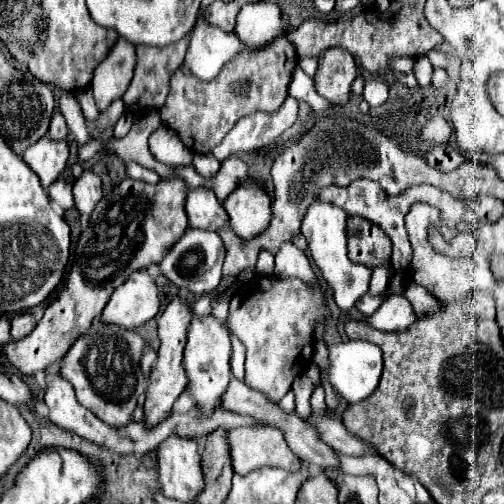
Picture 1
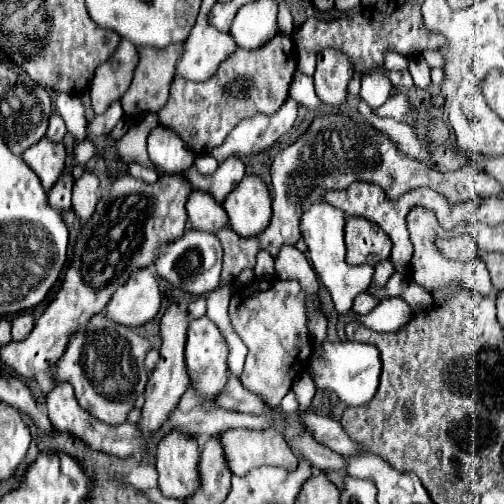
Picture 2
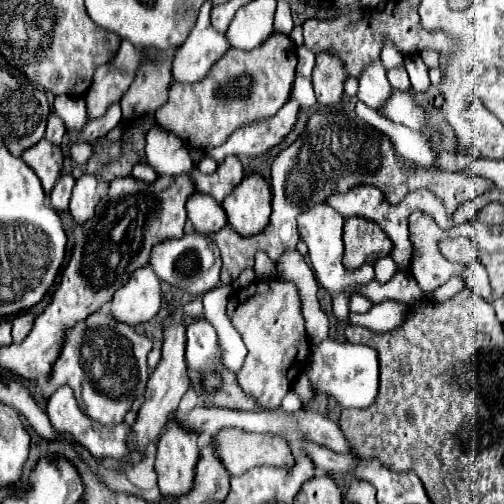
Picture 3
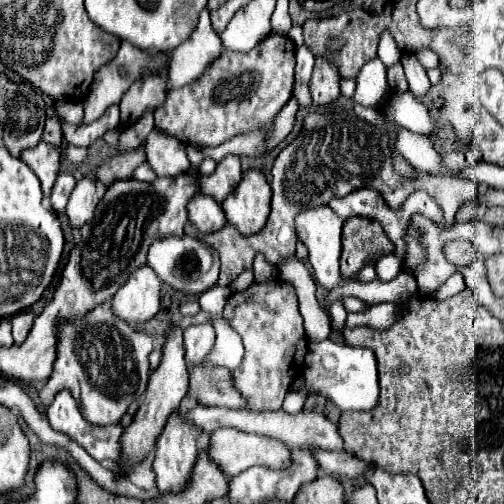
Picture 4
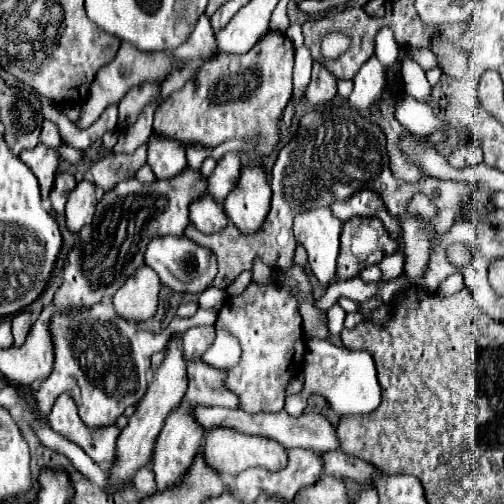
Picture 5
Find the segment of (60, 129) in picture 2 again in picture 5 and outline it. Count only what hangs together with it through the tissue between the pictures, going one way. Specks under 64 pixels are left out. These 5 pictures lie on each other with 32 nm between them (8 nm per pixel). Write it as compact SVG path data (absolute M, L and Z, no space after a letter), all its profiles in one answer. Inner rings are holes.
M44 120L44 124L42 124L42 134L40 134L40 142L42 142L44 146L48 146L48 148L58 148L58 146L62 144L62 138L60 138L60 134L58 134L56 124Z

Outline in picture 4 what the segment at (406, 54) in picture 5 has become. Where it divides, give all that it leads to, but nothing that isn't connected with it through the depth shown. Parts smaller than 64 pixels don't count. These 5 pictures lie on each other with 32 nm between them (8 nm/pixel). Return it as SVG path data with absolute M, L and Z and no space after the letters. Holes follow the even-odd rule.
M420 50L420 52L414 52L414 56L420 60L420 64L424 68L438 68L440 66L438 56L432 50Z

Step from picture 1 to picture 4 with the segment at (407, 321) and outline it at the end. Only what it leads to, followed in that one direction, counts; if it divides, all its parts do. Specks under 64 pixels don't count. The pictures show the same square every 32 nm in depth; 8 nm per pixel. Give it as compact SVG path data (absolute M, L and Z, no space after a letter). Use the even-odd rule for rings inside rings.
M382 302L382 304L370 306L366 312L348 314L346 326L354 328L354 326L360 326L360 324L368 324L368 326L374 326L374 328L388 328L388 324L392 324L396 320L398 312L400 312L398 304Z

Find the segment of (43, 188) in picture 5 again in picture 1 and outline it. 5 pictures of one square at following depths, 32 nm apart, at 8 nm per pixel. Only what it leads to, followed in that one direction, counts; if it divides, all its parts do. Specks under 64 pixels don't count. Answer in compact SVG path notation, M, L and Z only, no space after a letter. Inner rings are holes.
M44 136L44 140L40 140L40 144L32 144L32 148L28 148L22 158L38 174L42 188L48 188L60 178L62 170L66 168L68 144L66 140L56 142Z

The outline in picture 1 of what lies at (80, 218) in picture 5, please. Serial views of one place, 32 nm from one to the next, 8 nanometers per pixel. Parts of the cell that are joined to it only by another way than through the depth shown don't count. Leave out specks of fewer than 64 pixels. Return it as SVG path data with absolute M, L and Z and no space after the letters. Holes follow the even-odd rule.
M84 170L82 176L74 182L74 208L80 216L90 216L98 200L102 198L100 176L92 170Z

